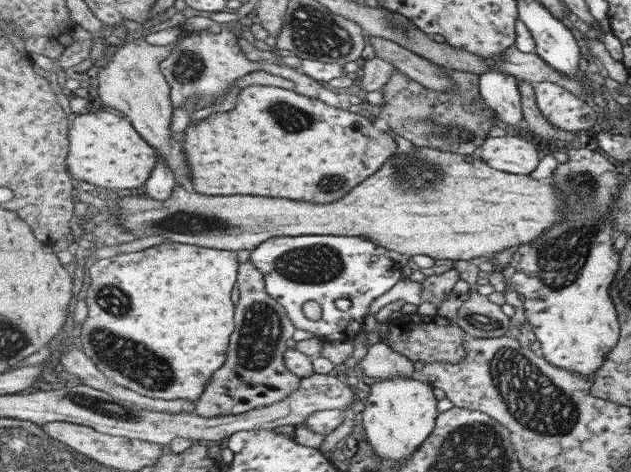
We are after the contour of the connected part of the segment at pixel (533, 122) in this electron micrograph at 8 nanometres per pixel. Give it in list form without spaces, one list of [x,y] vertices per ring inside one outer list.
[[[522,81],[519,82],[519,92],[521,95],[522,115],[525,116],[526,128],[538,137],[548,140],[550,143],[558,139],[558,141],[572,141],[578,133],[574,134],[571,131],[566,131],[560,128],[552,127],[549,121],[539,113],[535,105],[535,98],[533,95],[532,82]]]

